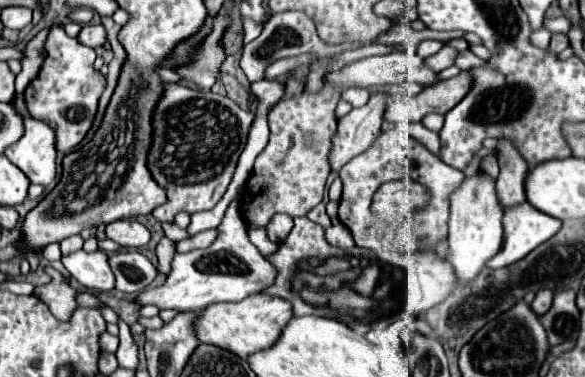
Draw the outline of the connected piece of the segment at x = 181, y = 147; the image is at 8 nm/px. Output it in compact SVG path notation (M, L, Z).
M167 83L155 109L153 147L149 153L153 179L167 191L167 203L153 211L155 219L173 221L179 211L197 213L213 209L233 177L251 123L253 113L237 107L223 95Z

